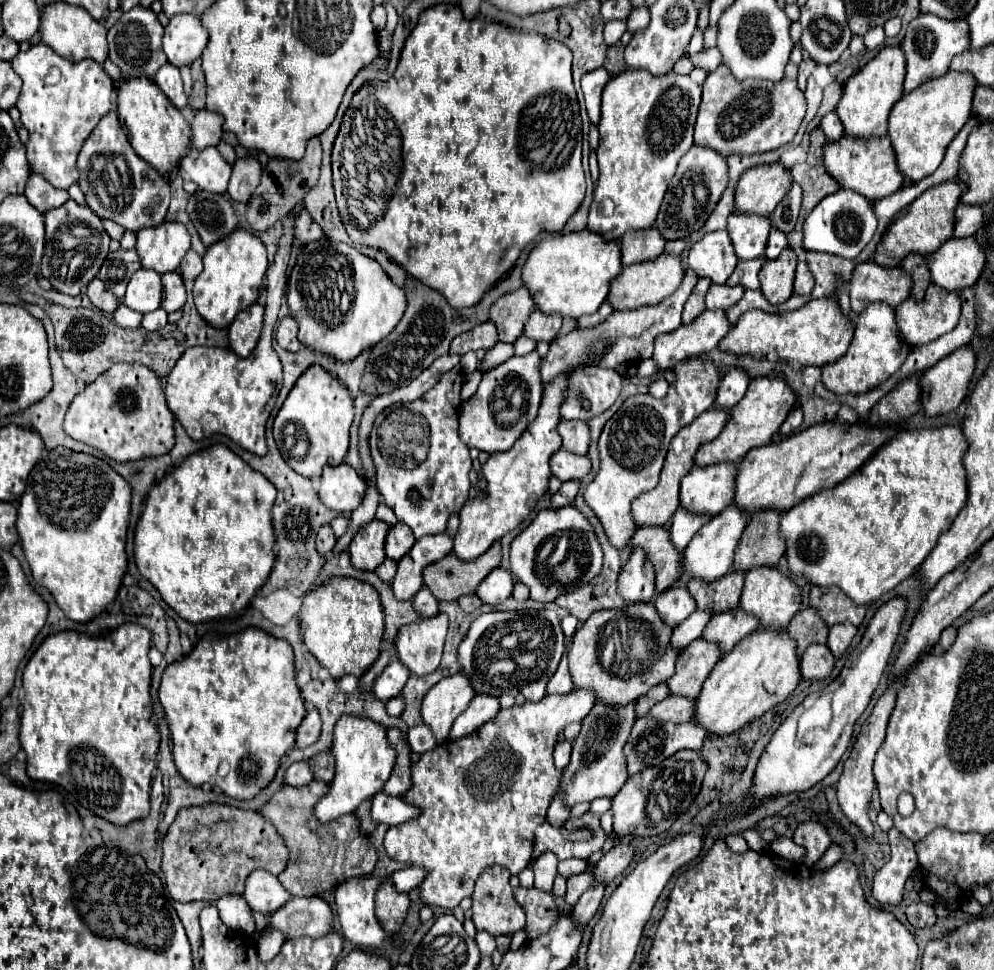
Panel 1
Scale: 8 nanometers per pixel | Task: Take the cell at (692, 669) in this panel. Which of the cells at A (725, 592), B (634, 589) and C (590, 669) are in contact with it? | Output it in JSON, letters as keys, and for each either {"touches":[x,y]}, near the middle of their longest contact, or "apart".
{"A":"apart","B":"apart","C":{"touches":[673,666]}}

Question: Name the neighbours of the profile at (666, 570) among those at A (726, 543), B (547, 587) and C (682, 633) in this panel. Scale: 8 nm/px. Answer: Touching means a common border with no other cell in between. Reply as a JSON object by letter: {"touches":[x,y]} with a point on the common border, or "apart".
{"A":{"touches":[679,565]},"B":"apart","C":"apart"}

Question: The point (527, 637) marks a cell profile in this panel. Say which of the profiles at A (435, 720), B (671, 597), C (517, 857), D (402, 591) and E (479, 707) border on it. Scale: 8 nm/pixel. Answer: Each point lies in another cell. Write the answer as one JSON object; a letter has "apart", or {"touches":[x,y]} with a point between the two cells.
{"A":{"touches":[470,681]},"B":"apart","C":{"touches":[537,700]},"D":"apart","E":{"touches":[488,693]}}

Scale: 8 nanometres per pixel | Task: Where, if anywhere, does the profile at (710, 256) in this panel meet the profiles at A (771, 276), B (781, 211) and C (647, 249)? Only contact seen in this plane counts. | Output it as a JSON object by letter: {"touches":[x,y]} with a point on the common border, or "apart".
{"A":"apart","B":"apart","C":"apart"}

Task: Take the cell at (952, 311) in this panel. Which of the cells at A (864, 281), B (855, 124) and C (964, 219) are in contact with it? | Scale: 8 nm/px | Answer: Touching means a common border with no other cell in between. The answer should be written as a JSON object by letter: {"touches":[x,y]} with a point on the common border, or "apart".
{"A":{"touches":[902,301]},"B":"apart","C":"apart"}

